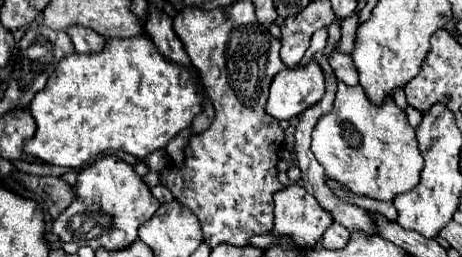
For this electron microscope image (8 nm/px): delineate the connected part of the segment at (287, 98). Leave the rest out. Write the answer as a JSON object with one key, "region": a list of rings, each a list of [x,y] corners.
{"region":[[[312,57],[306,67],[278,73],[270,85],[266,111],[276,119],[292,119],[324,97],[324,73]]]}

